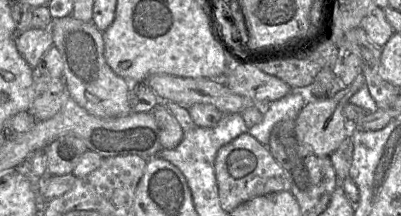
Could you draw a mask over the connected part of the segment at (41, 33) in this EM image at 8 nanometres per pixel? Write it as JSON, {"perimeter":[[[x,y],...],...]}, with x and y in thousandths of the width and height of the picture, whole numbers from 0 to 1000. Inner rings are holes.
{"perimeter":[[[77,130],[47,148],[40,176],[40,218],[50,255],[87,319],[107,250],[132,208],[132,176],[125,130]]]}

